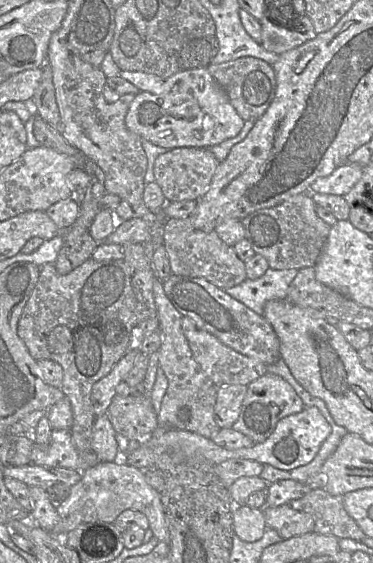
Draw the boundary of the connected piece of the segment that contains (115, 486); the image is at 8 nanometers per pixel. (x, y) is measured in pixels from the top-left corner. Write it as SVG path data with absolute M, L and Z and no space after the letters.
M99 462L82 472L80 481L71 487L68 498L57 508L59 521L49 533L63 538L81 524L112 523L119 514L128 509L142 512L149 521L149 529L154 537L169 543L170 535L161 493L146 482L145 471L127 464Z

